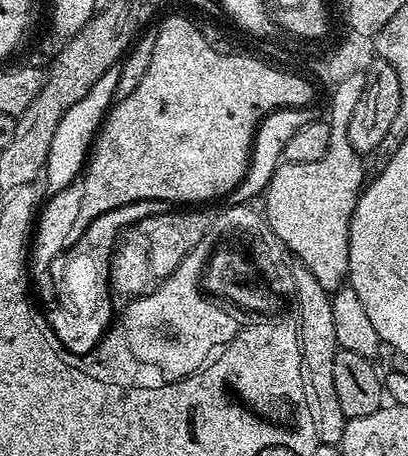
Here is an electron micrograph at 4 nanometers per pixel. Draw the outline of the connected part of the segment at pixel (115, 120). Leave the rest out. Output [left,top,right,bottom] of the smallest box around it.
[29,16,308,301]

